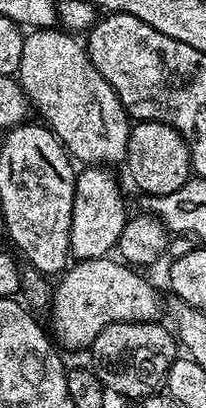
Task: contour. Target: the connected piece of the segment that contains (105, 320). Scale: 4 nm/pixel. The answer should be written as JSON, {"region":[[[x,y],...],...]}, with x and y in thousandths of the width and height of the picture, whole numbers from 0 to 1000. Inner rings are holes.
{"region":[[[510,627],[432,640],[364,640],[262,691],[238,740],[238,806],[262,833],[311,858],[417,858],[451,831],[471,831],[471,821],[490,821],[490,811],[549,792],[777,784],[767,713],[675,672],[689,667],[670,657],[578,635],[539,637],[534,627]]]}

